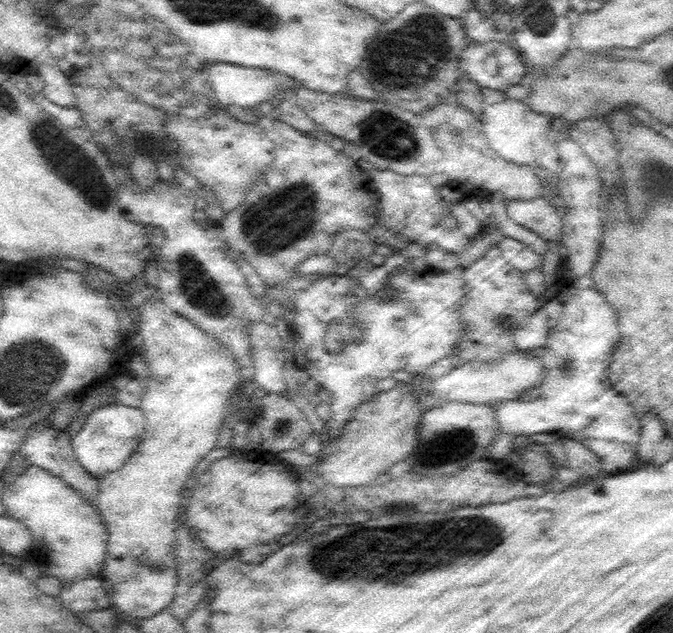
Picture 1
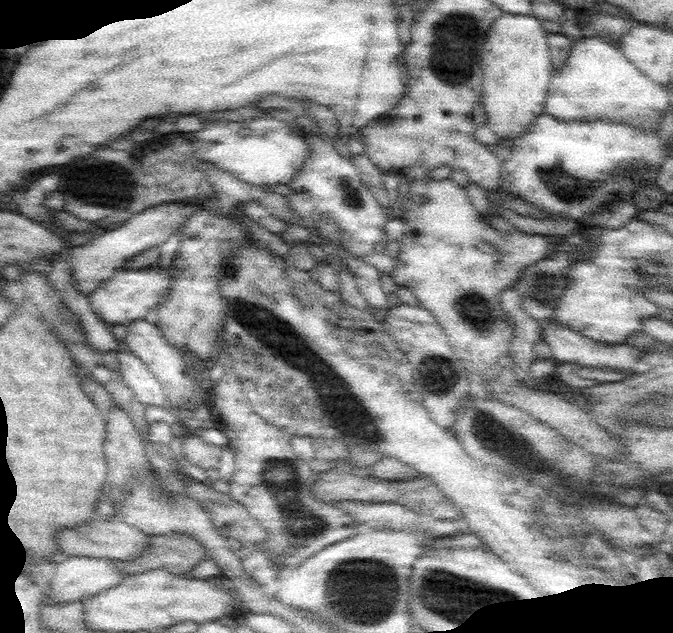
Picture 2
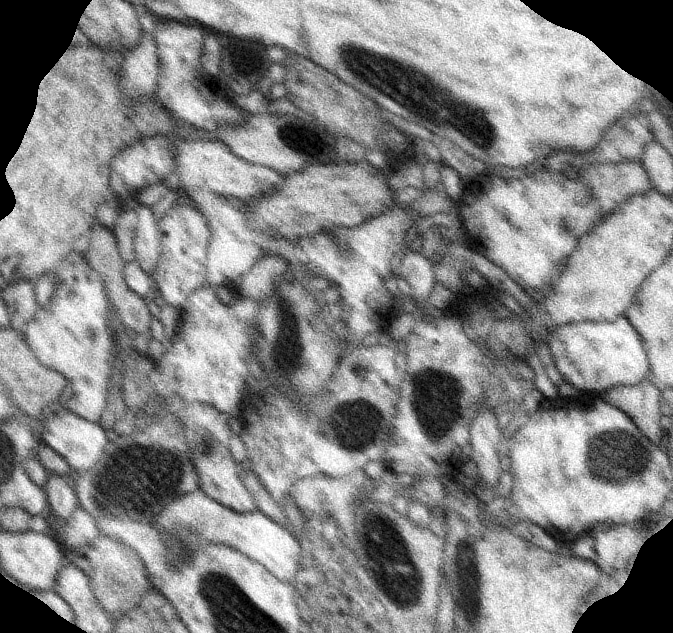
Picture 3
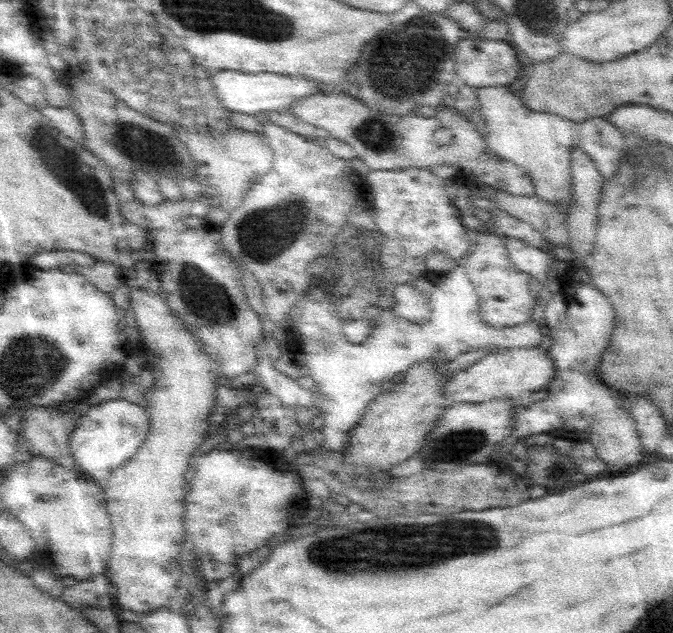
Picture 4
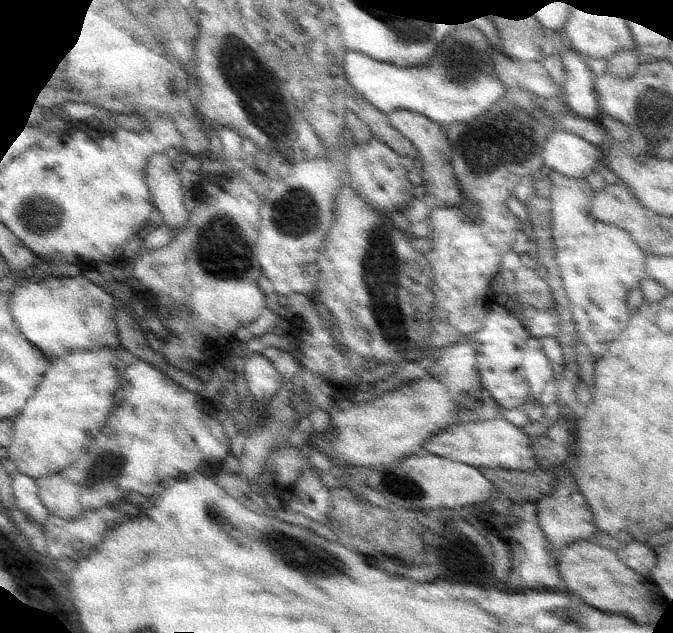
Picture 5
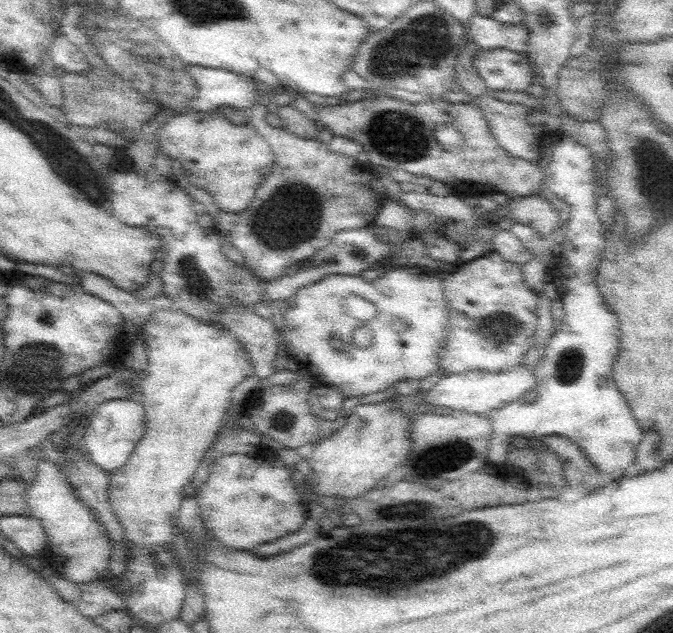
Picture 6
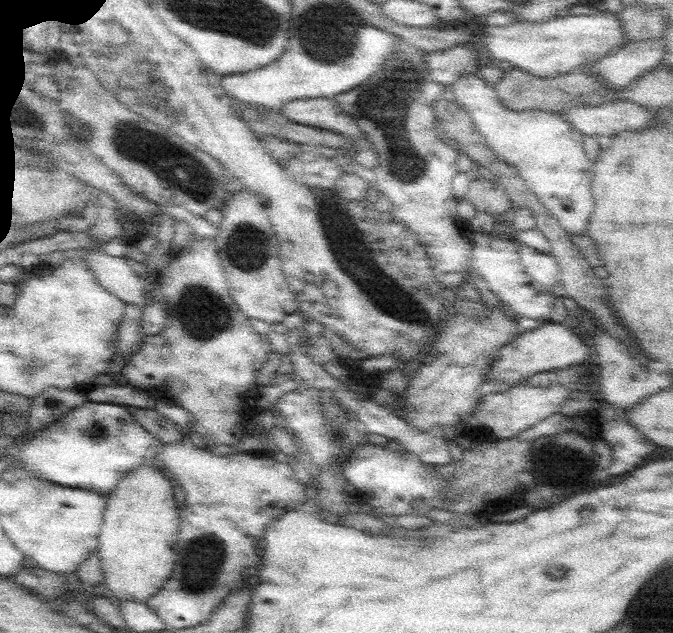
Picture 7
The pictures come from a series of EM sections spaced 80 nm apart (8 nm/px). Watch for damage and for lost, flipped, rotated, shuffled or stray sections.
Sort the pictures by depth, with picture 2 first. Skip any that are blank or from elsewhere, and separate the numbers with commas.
2, 7, 5, 3, 4, 1, 6

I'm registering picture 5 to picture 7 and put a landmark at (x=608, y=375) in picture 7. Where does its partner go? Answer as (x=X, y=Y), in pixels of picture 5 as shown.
(x=548, y=496)

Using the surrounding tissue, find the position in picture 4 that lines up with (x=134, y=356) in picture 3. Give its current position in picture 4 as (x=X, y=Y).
(x=477, y=166)

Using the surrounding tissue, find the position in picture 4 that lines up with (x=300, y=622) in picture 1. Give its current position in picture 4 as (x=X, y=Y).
(x=301, y=623)

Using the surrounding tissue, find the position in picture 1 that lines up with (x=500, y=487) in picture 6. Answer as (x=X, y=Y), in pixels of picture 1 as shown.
(x=500, y=484)

